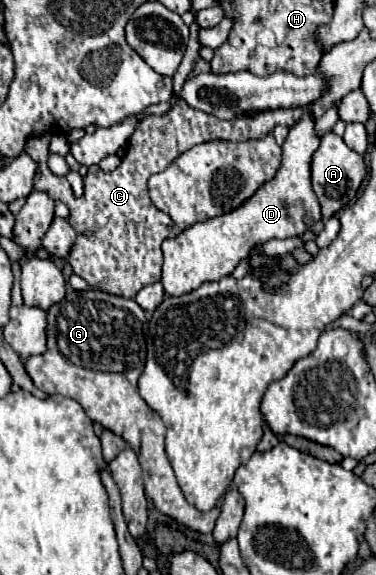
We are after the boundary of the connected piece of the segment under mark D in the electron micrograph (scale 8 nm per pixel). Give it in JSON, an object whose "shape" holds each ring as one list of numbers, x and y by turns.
{"shape":[[305,114,291,130,283,144,283,164,277,176,263,184,255,196,251,196,237,210,197,222,183,230,179,236,161,244,163,250,163,278,165,294,181,296,193,292,203,282,221,280,229,276,235,266,247,258,249,250,257,244,265,244,271,238,301,236,315,222,321,220,321,208,311,188,311,156,319,146,319,138,313,134,313,116]]}

